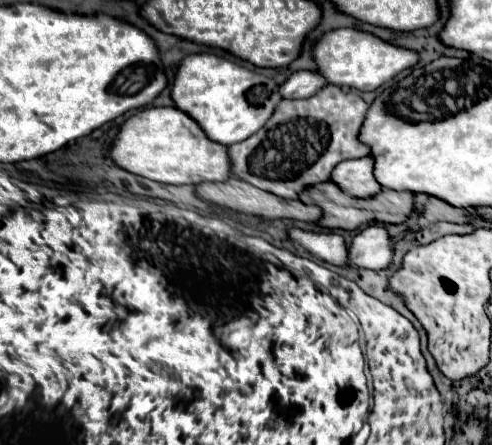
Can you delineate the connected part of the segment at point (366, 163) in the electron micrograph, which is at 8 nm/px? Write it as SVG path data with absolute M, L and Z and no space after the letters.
M371 155L361 157L361 159L347 159L347 161L341 161L333 169L331 181L345 187L345 191L357 197L377 195L377 191L381 191L383 187L375 179L373 169L375 169L375 161Z

